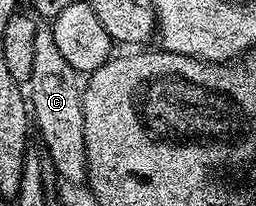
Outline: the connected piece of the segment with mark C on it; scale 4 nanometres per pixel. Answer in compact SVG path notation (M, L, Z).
M40 22L40 23L37 23L37 25L36 25L36 34L35 34L35 38L34 38L34 74L32 75L32 78L30 81L30 116L31 116L31 119L34 121L35 131L36 131L36 128L38 131L40 131L40 140L42 143L44 143L44 148L45 148L45 149L43 148L43 151L46 153L46 156L47 156L46 151L48 151L48 156L50 159L52 159L52 164L54 167L56 167L57 174L60 175L61 178L64 179L65 182L68 184L83 185L85 183L85 181L87 181L87 179L88 179L88 159L86 158L86 130L84 129L84 90L82 87L82 76L81 76L81 73L78 73L74 70L74 66L70 66L70 62L66 62L66 58L62 58L62 53L61 53L61 51L58 50L57 43L54 42L54 34L52 33L51 23L48 23L48 22Z

